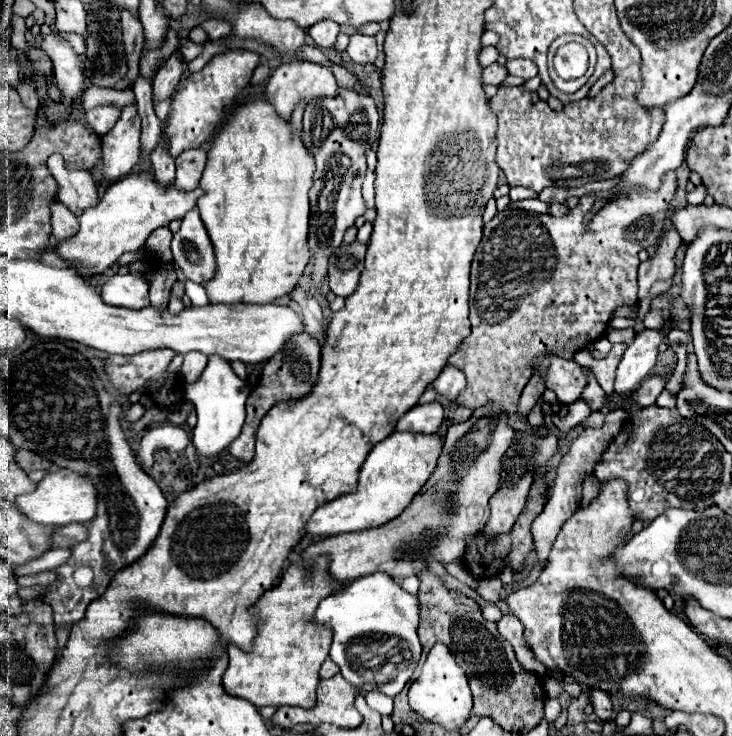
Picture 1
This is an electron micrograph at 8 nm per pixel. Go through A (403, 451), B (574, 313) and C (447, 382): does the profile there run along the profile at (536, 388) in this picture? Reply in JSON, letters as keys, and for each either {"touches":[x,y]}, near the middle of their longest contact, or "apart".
{"A":"apart","B":{"touches":[526,384]},"C":"apart"}

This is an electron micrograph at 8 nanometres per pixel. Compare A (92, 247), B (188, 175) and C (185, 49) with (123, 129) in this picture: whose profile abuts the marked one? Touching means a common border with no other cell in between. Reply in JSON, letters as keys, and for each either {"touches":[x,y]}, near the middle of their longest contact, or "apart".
{"A":{"touches":[122,178]},"B":"apart","C":"apart"}

